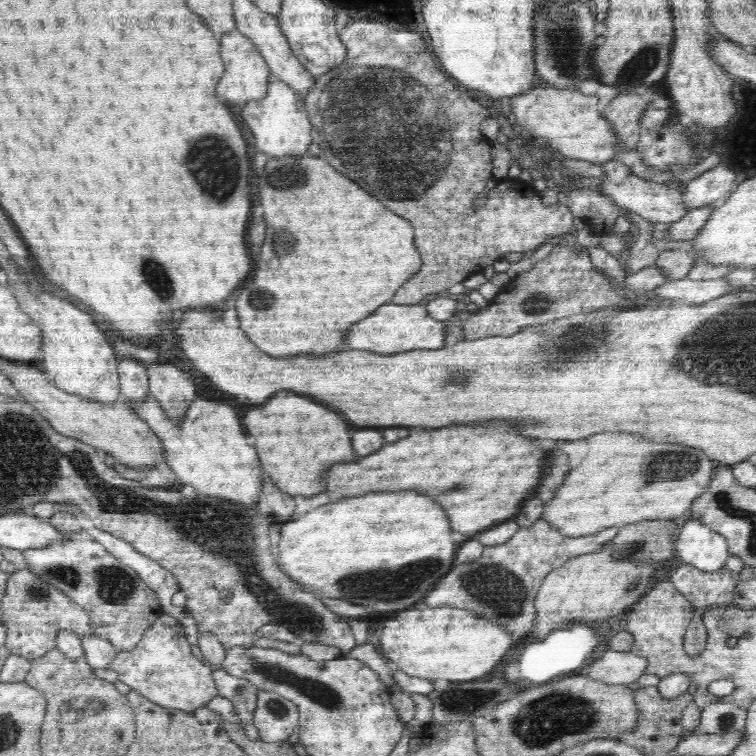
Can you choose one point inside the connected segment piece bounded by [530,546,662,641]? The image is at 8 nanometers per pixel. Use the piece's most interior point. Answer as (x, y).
(593, 585)

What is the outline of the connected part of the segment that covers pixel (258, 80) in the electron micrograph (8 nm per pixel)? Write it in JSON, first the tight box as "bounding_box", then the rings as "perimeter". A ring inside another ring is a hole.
{"bounding_box":[216,29,272,105],"perimeter":[[[237,29],[224,33],[219,39],[219,54],[225,66],[225,73],[216,87],[218,98],[224,98],[224,103],[228,105],[244,105],[248,101],[262,100],[267,95],[267,86],[272,74],[267,62],[258,53],[256,45]]]}

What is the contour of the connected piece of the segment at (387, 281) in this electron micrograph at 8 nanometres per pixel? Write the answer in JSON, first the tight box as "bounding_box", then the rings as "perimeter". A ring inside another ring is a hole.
{"bounding_box":[235,155,422,357],"perimeter":[[[305,155],[306,158],[294,156],[284,156],[284,158],[276,158],[276,160],[268,160],[268,164],[258,172],[258,188],[260,190],[270,190],[270,192],[262,192],[260,196],[260,206],[264,208],[264,220],[266,220],[266,240],[260,252],[260,258],[256,262],[256,270],[252,274],[250,280],[246,280],[242,292],[235,296],[235,309],[237,310],[237,318],[240,321],[239,328],[245,332],[245,335],[260,349],[262,352],[274,357],[291,357],[300,353],[310,353],[310,355],[325,355],[334,351],[345,350],[343,342],[344,334],[347,333],[348,326],[356,324],[359,320],[370,316],[379,309],[380,306],[391,302],[391,298],[396,294],[398,288],[412,276],[416,274],[416,270],[422,266],[420,254],[414,248],[414,228],[408,220],[396,216],[394,212],[390,212],[388,208],[384,208],[376,198],[372,198],[368,192],[364,192],[356,182],[352,182],[350,178],[342,176],[340,172],[336,172],[326,160],[322,158],[314,158],[312,155]]]}

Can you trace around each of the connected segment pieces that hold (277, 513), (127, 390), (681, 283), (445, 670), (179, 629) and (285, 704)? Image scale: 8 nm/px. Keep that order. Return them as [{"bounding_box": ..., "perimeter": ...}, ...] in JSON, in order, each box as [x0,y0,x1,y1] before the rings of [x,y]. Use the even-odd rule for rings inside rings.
[{"bounding_box":[258,480,296,523],"perimeter":[[[264,480],[264,488],[260,490],[258,506],[262,512],[272,515],[275,522],[285,523],[296,517],[294,514],[296,507],[294,497],[281,492],[274,484],[270,484],[266,480]]]},{"bounding_box":[117,358,149,410],"perimeter":[[[119,358],[117,371],[121,382],[121,400],[133,410],[134,403],[141,403],[149,392],[149,376],[146,365],[134,358]]]},{"bounding_box":[652,276,733,304],"perimeter":[[[688,276],[680,280],[666,281],[652,289],[655,299],[681,300],[688,304],[702,304],[733,292],[723,278],[714,280],[690,280]]]},{"bounding_box":[374,606,518,682],"perimeter":[[[422,606],[398,611],[398,616],[383,622],[379,637],[374,639],[380,652],[408,676],[433,681],[444,678],[452,682],[476,680],[488,674],[502,658],[508,658],[506,654],[514,644],[512,638],[518,638],[495,622],[450,606]]]},{"bounding_box":[111,613,219,713],"perimeter":[[[162,613],[132,650],[119,651],[117,653],[111,664],[111,669],[118,673],[118,680],[121,680],[124,684],[130,686],[131,689],[139,692],[157,705],[191,713],[200,707],[206,707],[208,702],[219,694],[212,678],[214,667],[192,655],[190,642],[186,639],[186,631],[184,629],[185,627],[176,617]]]},{"bounding_box":[252,690,299,743],"perimeter":[[[258,690],[256,700],[252,724],[258,729],[259,740],[280,743],[294,734],[299,725],[299,710],[292,701],[267,690]]]}]

